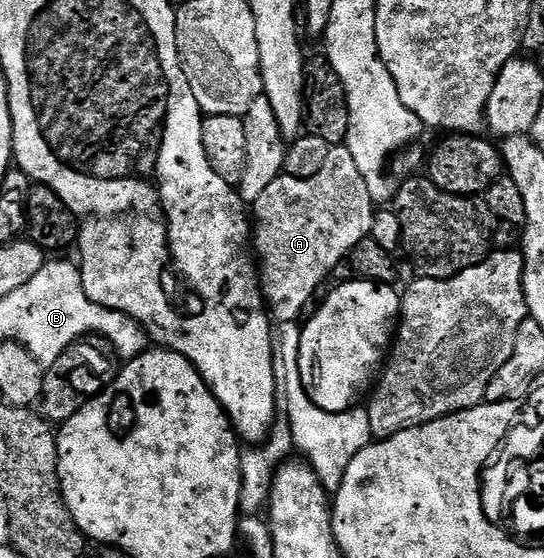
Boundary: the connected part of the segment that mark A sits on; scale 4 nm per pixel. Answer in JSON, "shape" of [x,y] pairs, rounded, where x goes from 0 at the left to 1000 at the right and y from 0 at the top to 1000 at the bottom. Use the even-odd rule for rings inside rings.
{"shape":[[[634,256],[607,262],[596,299],[588,299],[574,321],[526,317],[494,332],[485,364],[469,366],[463,375],[463,446],[471,455],[474,500],[489,534],[489,552],[506,577],[550,573],[555,552],[575,536],[592,502],[612,491],[625,464],[632,464],[654,435],[680,425],[689,380],[691,362],[676,349],[676,328],[669,328],[669,314],[662,314],[647,287],[647,271],[640,271]]]}

